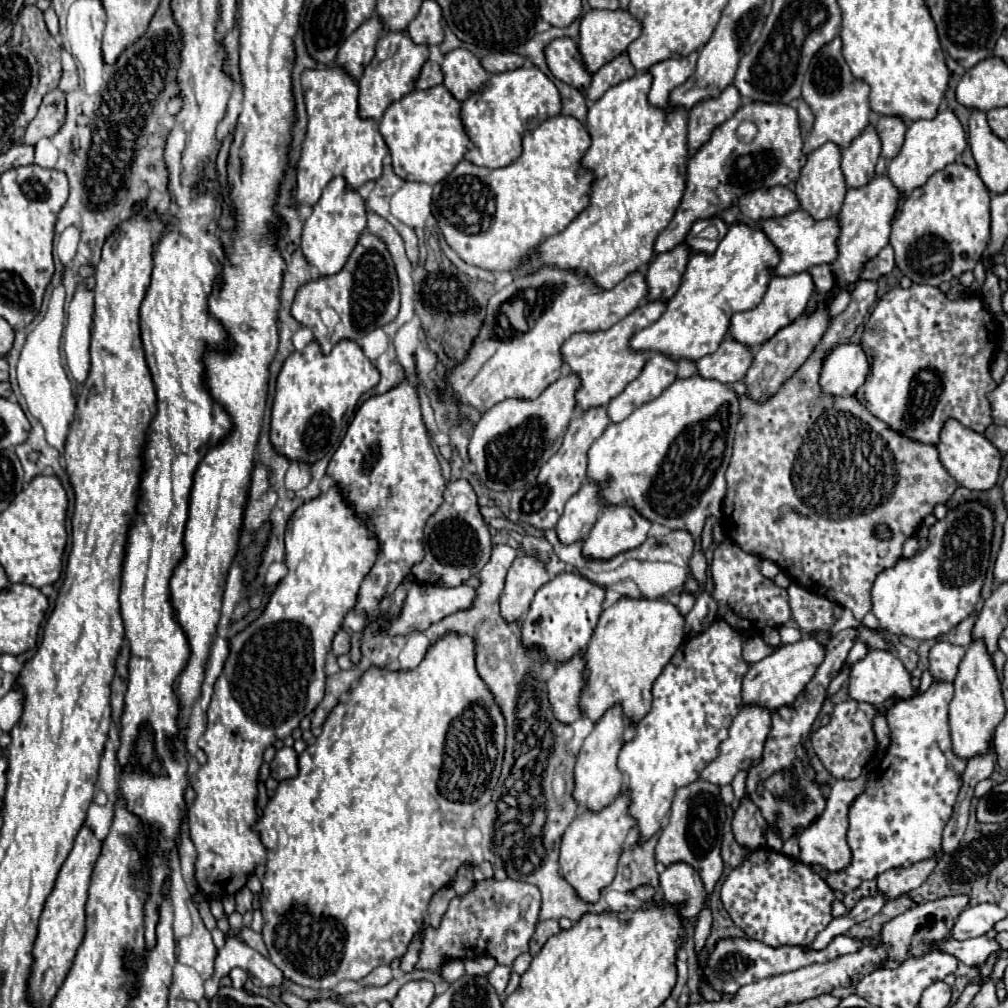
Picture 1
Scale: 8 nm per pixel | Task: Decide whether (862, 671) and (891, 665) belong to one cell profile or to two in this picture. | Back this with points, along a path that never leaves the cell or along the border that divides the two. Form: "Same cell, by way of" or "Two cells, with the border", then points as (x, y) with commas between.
Same cell, by way of (881, 674)

